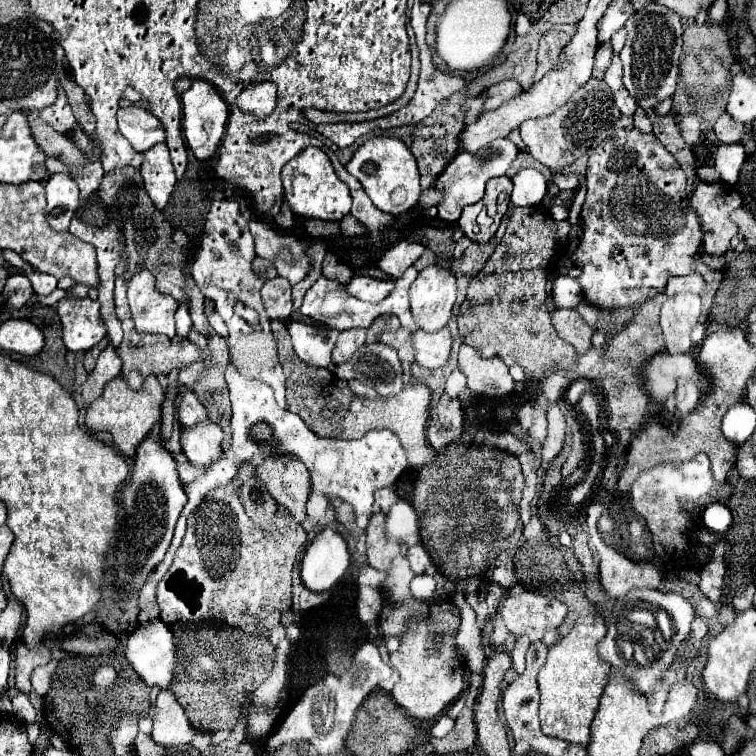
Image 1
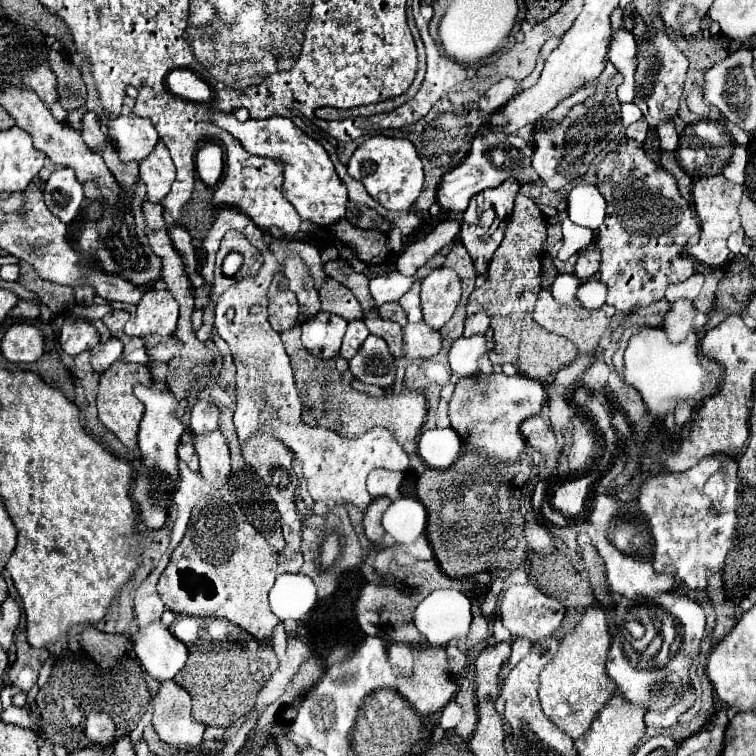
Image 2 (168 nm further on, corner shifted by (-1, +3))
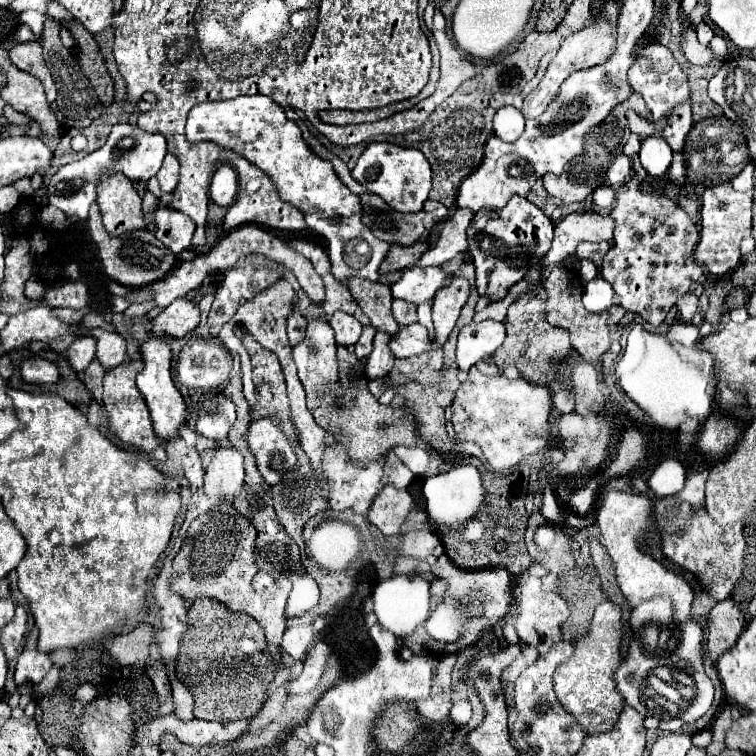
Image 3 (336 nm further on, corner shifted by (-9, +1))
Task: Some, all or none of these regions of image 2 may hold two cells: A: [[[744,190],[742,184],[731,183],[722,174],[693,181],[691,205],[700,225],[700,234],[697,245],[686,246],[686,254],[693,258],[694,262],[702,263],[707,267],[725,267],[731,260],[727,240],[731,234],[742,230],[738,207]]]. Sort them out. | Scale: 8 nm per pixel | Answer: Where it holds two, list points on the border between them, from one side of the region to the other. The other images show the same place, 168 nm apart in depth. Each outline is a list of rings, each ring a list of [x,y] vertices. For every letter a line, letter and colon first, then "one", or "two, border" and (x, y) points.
A: one

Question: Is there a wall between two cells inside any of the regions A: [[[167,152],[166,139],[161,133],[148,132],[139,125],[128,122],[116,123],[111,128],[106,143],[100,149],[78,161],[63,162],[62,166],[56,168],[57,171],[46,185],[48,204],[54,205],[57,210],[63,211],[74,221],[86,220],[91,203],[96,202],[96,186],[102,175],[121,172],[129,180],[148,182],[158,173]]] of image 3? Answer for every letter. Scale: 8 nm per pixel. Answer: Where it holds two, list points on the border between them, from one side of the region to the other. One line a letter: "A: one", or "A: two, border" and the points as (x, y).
A: one

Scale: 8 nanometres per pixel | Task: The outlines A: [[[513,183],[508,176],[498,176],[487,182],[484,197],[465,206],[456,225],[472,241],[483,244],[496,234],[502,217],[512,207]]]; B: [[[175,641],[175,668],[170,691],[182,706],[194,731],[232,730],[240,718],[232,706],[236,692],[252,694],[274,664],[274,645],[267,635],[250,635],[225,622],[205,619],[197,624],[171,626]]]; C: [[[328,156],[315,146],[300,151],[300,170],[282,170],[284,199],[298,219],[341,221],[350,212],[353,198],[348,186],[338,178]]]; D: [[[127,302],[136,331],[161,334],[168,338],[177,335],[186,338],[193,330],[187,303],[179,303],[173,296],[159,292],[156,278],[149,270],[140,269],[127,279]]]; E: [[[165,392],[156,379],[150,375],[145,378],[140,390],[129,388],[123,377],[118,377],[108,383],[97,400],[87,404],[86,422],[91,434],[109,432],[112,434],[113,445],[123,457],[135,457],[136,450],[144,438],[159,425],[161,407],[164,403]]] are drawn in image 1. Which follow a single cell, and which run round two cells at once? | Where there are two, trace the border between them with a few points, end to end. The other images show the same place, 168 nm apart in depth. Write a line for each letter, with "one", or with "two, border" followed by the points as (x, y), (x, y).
A: one
B: one
C: one
D: two, border (179, 303), (174, 313), (174, 325), (177, 334)
E: one

